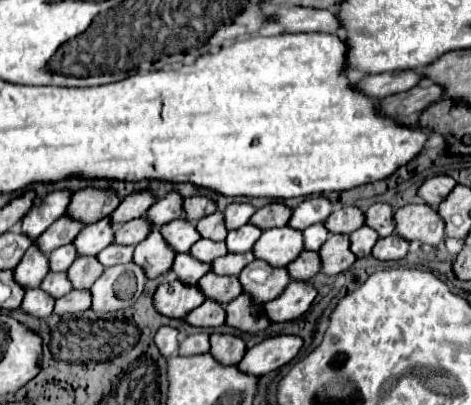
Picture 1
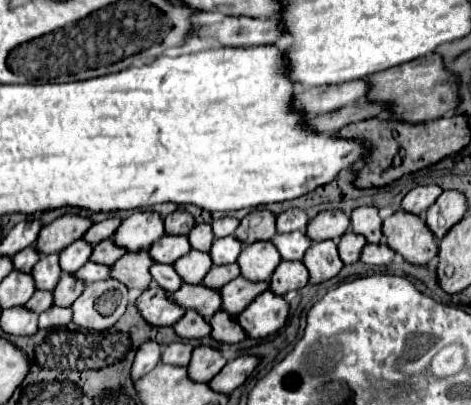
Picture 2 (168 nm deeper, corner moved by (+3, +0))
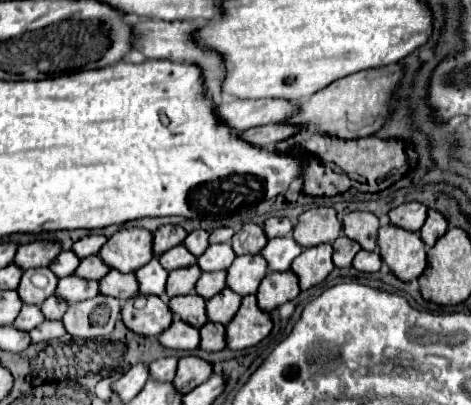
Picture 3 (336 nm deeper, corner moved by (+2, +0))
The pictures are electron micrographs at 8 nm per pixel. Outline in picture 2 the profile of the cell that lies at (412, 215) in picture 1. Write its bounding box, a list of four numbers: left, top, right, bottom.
[383,212,437,266]

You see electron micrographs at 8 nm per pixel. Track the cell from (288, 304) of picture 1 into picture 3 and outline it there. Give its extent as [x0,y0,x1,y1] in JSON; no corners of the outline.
[226,294,272,350]

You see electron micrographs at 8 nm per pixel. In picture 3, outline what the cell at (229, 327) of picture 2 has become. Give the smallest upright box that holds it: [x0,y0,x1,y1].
[200,322,226,350]

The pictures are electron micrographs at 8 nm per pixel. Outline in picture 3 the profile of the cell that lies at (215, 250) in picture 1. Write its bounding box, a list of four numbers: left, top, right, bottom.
[166,264,202,296]

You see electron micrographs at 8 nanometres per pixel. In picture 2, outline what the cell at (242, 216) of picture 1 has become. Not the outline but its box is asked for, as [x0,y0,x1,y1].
[211,216,239,238]

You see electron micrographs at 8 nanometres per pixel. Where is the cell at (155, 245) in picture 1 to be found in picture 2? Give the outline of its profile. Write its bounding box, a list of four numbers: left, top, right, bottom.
[111,252,153,290]

